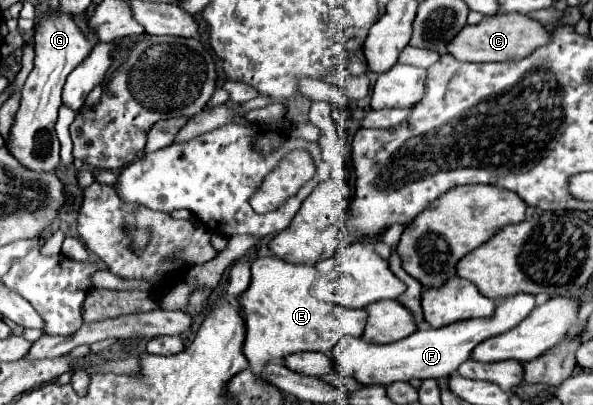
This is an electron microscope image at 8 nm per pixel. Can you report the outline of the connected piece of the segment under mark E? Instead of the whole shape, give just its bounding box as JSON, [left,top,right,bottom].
[240,258,368,378]

